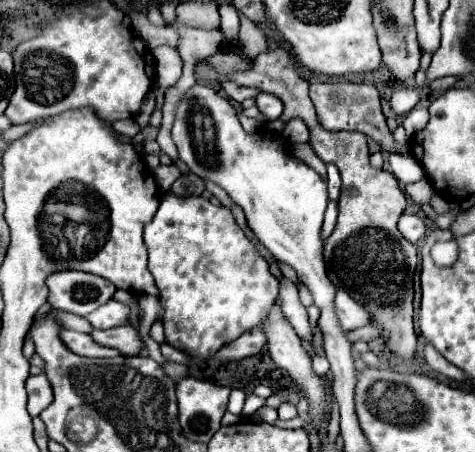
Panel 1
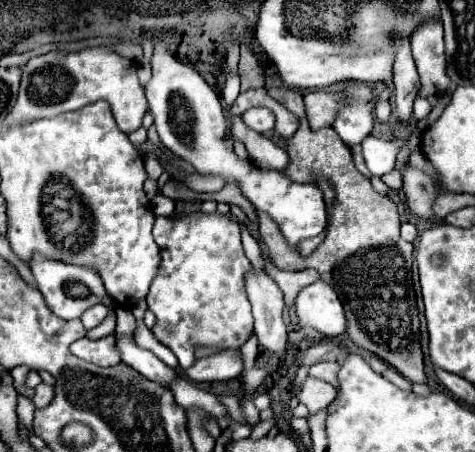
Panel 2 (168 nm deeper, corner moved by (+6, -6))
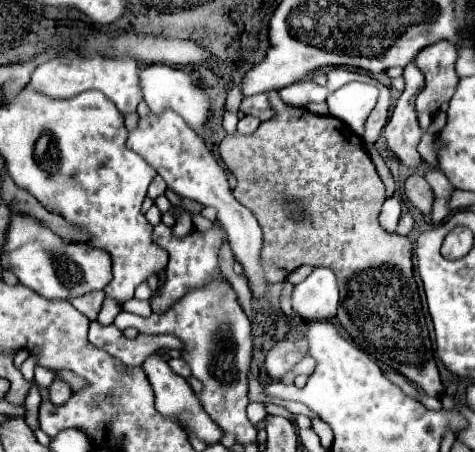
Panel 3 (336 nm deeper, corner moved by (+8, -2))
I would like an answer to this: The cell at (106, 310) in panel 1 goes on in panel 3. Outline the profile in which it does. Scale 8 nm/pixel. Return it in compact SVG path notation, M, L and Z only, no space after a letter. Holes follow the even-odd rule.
M92 291L88 295L80 295L76 299L72 299L70 303L80 311L84 313L90 321L94 321L102 309L102 301L104 301L104 291Z

